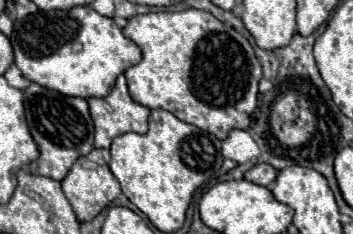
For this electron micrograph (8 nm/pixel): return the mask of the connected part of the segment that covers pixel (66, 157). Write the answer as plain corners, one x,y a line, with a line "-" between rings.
30,83
30,87
24,91
24,109
30,133
40,151
40,157
36,159
36,175
62,181
68,169
74,165
74,161
92,151
94,125
88,113
86,99
64,97
56,91

